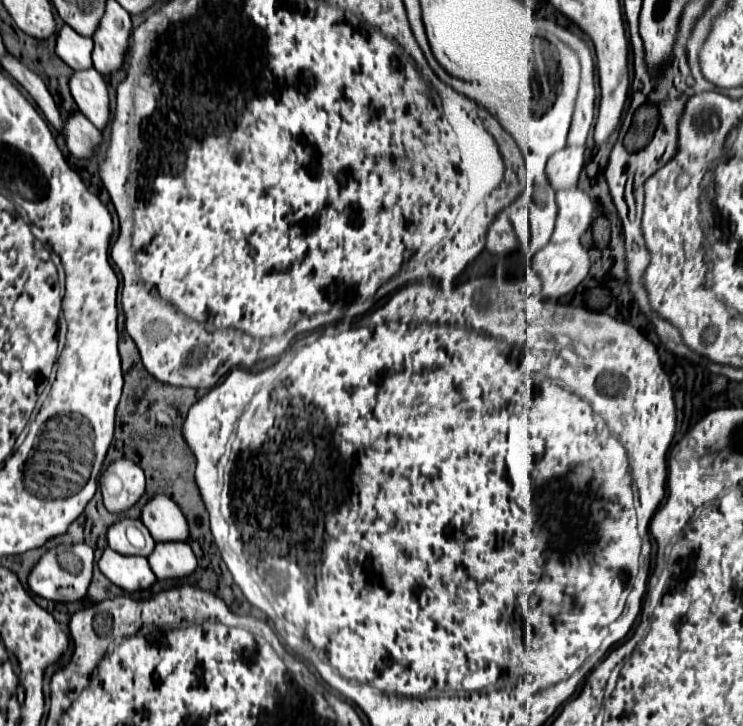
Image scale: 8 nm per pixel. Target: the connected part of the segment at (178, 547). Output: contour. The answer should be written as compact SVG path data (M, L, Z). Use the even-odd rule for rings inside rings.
M158 542L148 562L160 580L184 578L196 568L196 556L186 542Z

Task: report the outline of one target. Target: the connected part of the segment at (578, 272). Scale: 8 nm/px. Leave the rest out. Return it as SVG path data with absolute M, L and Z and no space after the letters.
M550 242L532 260L532 268L542 280L542 298L546 300L572 292L587 277L590 266L588 249L580 242Z

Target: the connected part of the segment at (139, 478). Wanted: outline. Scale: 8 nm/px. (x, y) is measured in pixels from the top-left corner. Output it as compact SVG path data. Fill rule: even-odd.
M114 460L100 476L100 492L108 512L134 506L144 494L144 472L132 460Z

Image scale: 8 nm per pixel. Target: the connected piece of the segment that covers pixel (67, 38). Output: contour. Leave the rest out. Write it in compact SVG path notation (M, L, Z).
M62 26L56 34L56 54L62 58L72 70L86 70L92 68L92 52L94 44L92 38L86 38L82 34L76 34L70 26Z

